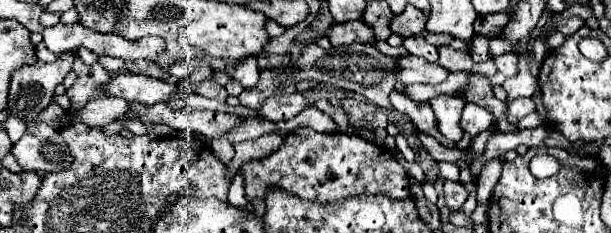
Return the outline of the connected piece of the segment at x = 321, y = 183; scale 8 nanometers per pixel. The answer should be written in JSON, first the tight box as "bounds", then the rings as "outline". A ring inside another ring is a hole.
{"bounds":[240,129,408,203],"outline":[[[296,129],[286,135],[276,153],[266,159],[256,159],[240,167],[246,179],[246,199],[266,195],[266,189],[278,185],[308,201],[334,203],[360,193],[382,193],[392,199],[406,199],[408,177],[394,155],[358,135],[348,133],[318,133],[314,129]]]}

